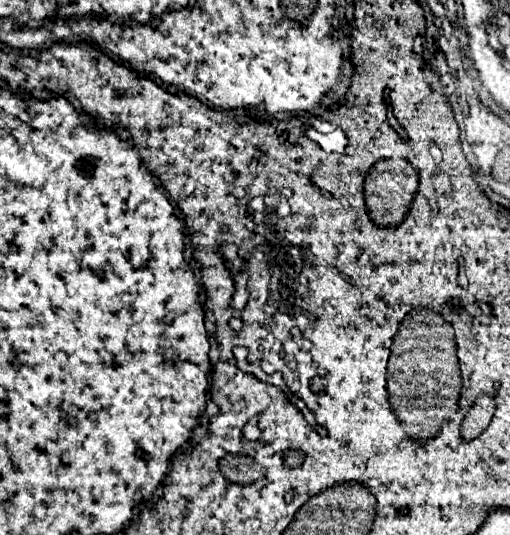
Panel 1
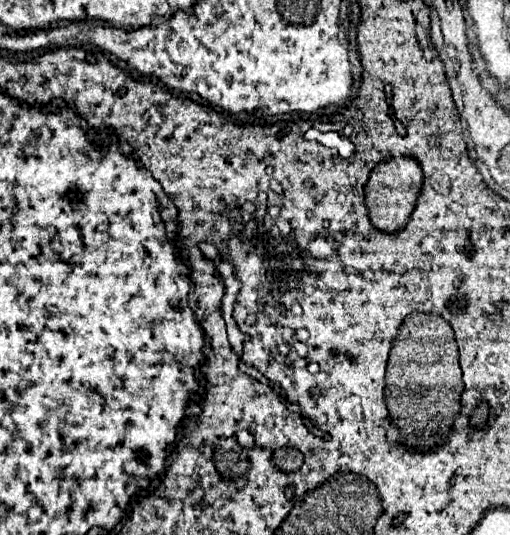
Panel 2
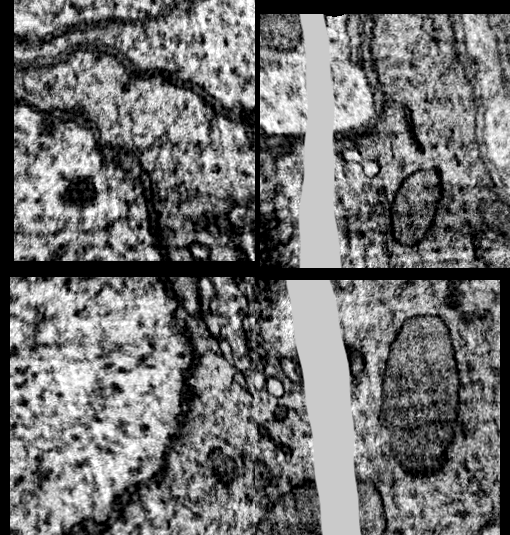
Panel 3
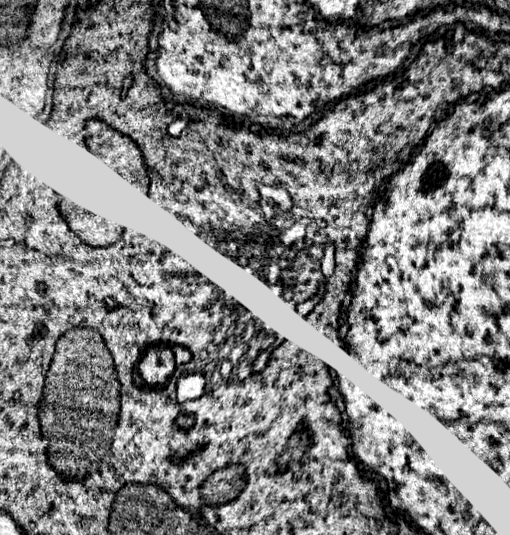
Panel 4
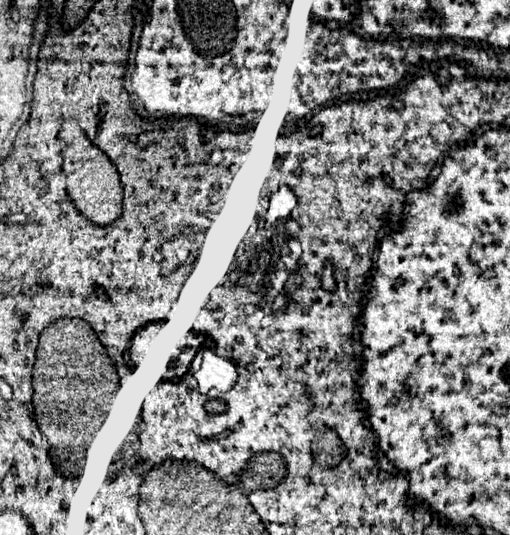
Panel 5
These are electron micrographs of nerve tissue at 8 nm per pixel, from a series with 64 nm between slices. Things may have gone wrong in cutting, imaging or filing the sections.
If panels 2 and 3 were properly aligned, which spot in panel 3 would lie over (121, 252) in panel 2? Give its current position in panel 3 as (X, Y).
(118, 251)

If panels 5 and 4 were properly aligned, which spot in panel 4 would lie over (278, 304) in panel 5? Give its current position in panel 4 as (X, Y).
(285, 284)

